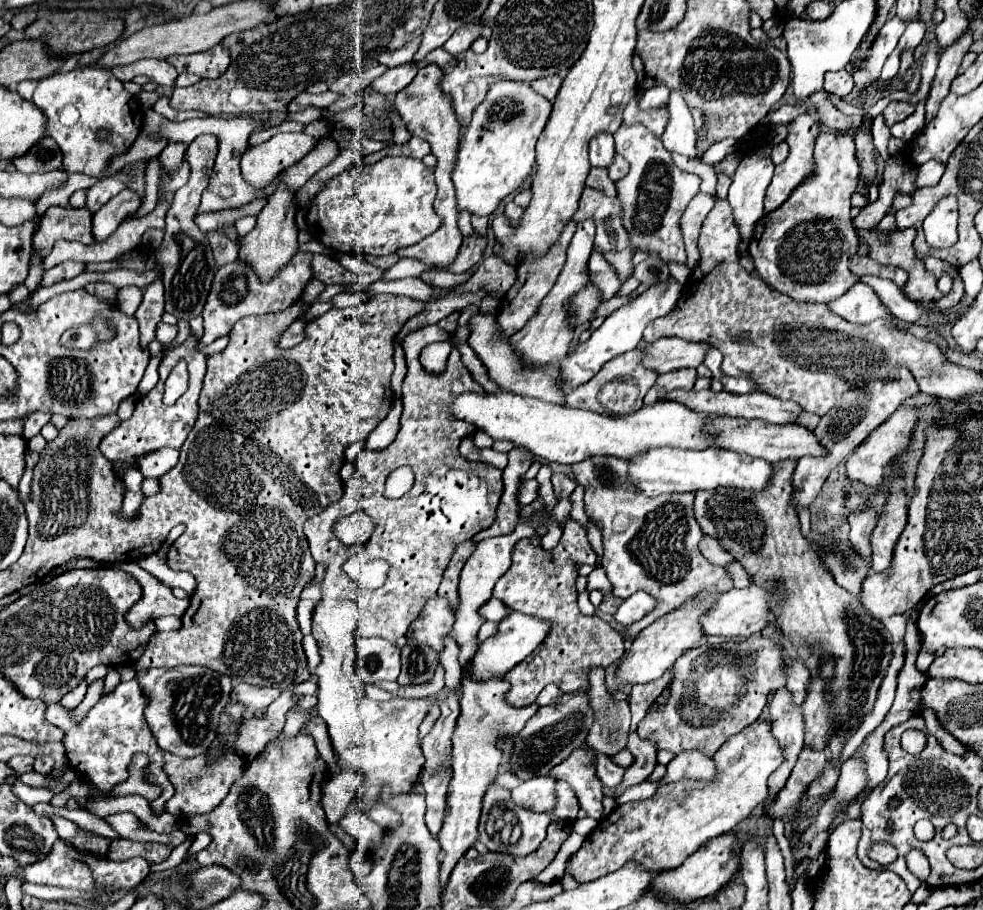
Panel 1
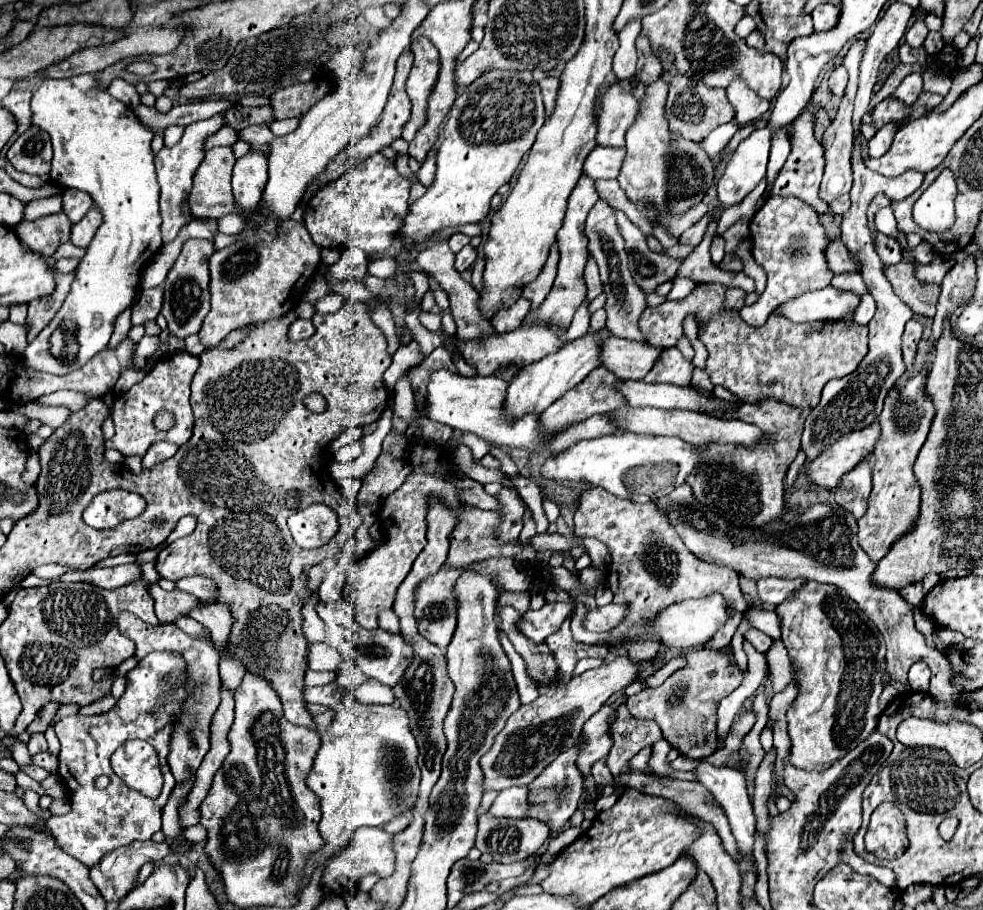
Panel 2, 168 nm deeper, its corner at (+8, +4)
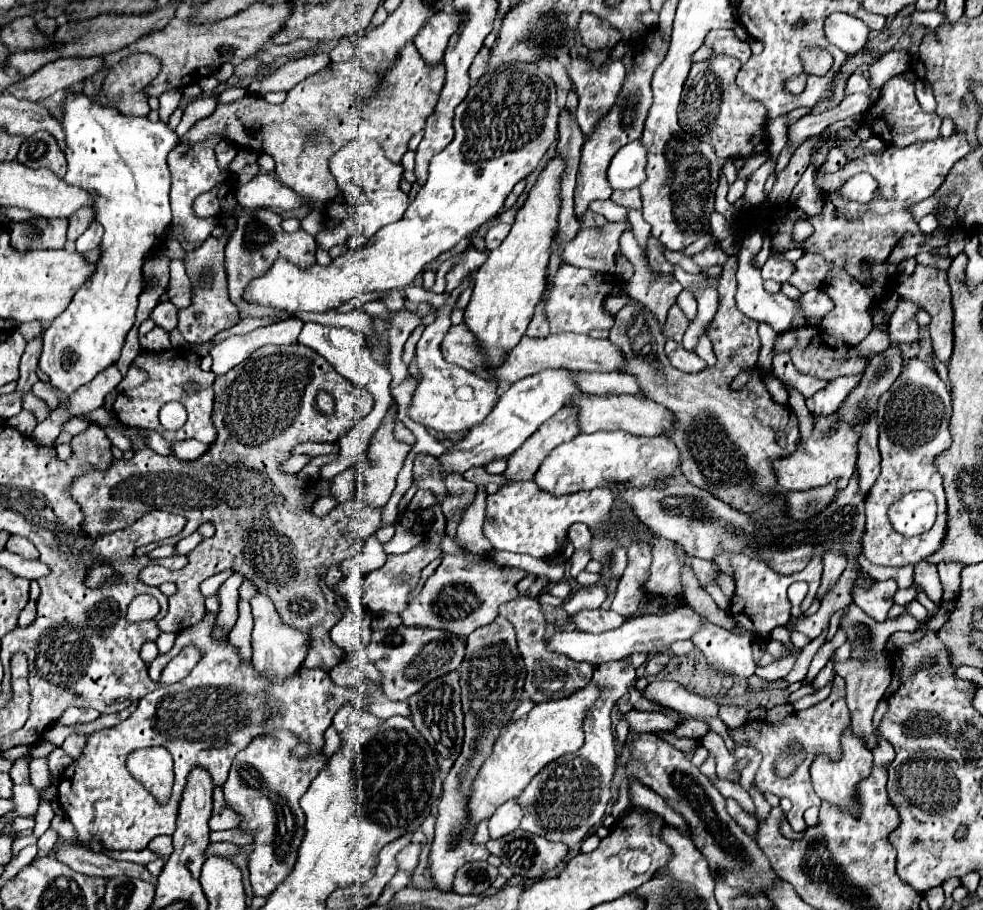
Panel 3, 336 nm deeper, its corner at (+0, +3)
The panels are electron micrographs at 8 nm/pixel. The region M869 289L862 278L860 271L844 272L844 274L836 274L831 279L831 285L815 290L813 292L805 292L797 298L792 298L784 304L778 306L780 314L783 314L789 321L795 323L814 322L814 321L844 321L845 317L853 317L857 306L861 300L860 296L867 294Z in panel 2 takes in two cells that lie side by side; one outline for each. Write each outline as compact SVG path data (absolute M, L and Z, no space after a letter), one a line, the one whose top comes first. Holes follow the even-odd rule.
M860 271L836 274L835 277L831 279L831 285L838 288L838 290L854 292L854 294L859 295L859 297L869 292Z
M829 285L822 290L805 292L797 298L792 298L784 304L778 306L780 314L783 314L789 321L795 323L814 322L814 321L844 321L845 317L853 317L861 297L851 291L838 290L833 285Z

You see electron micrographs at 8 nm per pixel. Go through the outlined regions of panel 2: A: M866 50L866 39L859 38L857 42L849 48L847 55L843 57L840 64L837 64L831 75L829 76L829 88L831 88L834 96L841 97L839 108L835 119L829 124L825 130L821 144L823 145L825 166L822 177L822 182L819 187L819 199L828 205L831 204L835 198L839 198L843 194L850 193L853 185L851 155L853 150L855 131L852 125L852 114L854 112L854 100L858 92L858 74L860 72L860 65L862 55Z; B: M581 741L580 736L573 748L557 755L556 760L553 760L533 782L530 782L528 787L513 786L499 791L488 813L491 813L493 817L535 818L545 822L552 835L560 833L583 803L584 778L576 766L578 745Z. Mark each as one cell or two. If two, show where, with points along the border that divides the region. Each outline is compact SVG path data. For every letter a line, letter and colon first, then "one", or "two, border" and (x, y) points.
A: two, border (840, 64), (846, 69), (847, 73), (847, 83), (842, 97)
B: two, border (528, 787), (529, 806), (526, 816)

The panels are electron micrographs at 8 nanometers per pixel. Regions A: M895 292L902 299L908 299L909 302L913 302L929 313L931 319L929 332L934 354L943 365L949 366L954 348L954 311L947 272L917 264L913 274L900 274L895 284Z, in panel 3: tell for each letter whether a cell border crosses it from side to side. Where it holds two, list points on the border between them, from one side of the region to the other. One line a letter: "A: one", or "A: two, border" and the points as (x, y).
A: one

